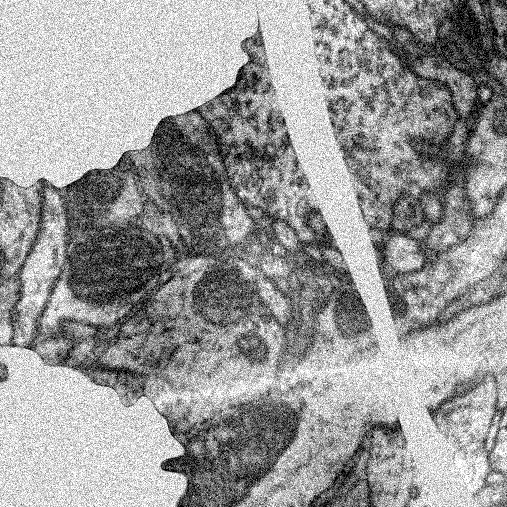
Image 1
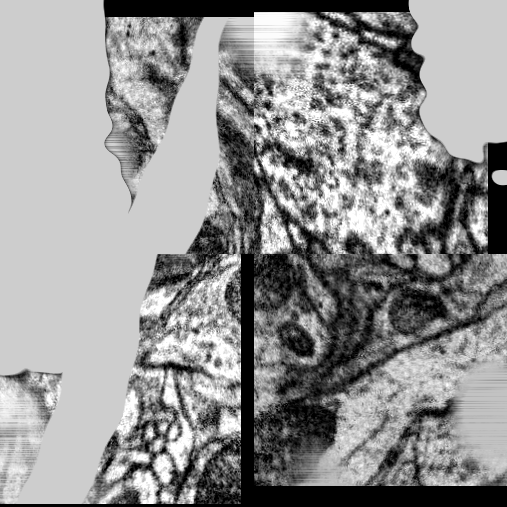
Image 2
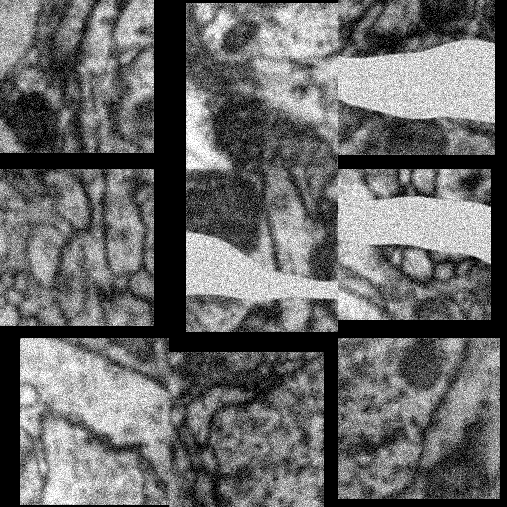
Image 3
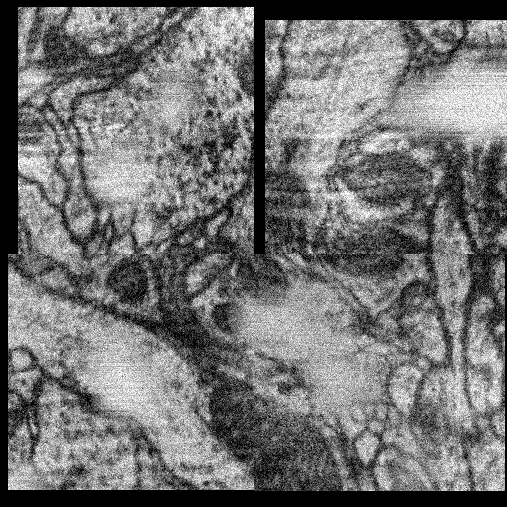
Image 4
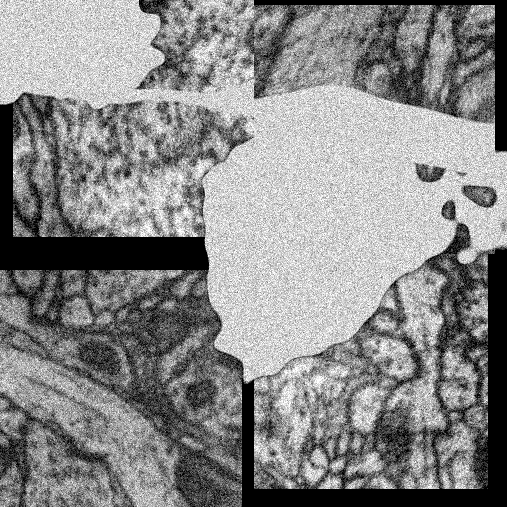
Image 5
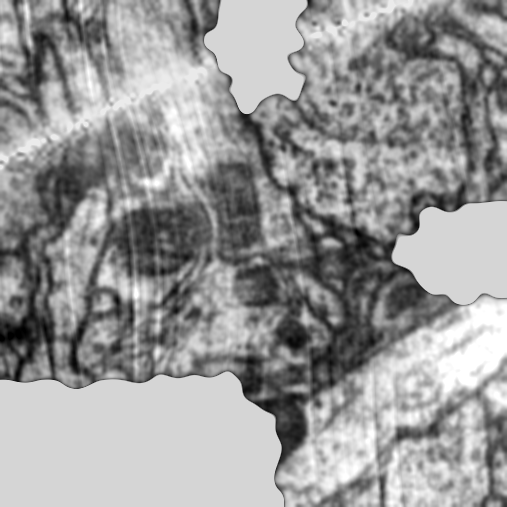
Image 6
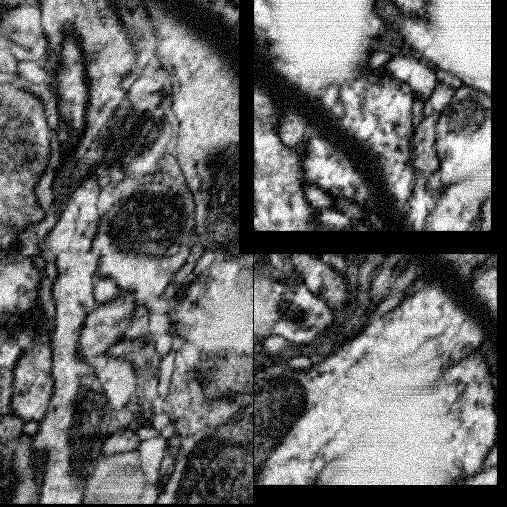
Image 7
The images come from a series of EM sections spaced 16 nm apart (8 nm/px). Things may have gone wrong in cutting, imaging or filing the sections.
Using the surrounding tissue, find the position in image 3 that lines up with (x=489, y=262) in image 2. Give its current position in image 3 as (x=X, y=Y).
(x=366, y=257)

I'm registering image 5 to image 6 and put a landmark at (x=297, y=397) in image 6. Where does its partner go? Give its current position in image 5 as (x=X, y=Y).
(x=185, y=449)

